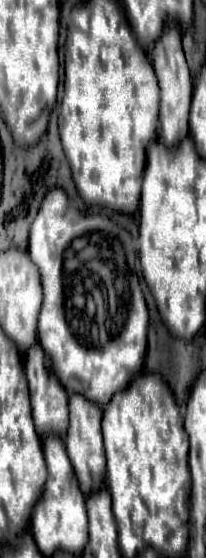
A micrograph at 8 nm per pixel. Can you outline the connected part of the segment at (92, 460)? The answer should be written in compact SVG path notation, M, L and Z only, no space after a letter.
M70 394L70 426L66 430L66 450L70 456L70 462L74 466L74 472L78 476L82 492L88 496L92 490L98 490L104 484L106 470L104 470L104 446L102 446L102 408L94 402L88 402L82 394Z

